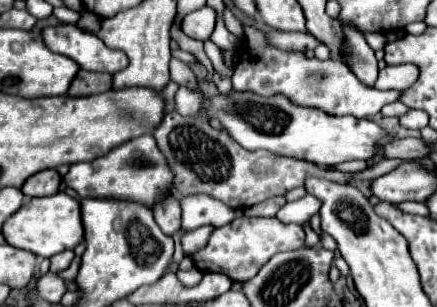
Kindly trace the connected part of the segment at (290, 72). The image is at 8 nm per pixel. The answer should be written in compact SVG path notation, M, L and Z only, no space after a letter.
M251 25L243 27L245 39L237 49L237 65L231 77L235 91L253 91L263 97L285 95L295 105L305 105L313 109L321 109L329 115L337 115L333 105L341 105L341 115L353 115L357 119L373 117L381 111L383 105L399 99L399 91L377 91L361 83L353 71L339 59L319 61L317 57L305 57L305 53L283 51L269 45L267 35Z

